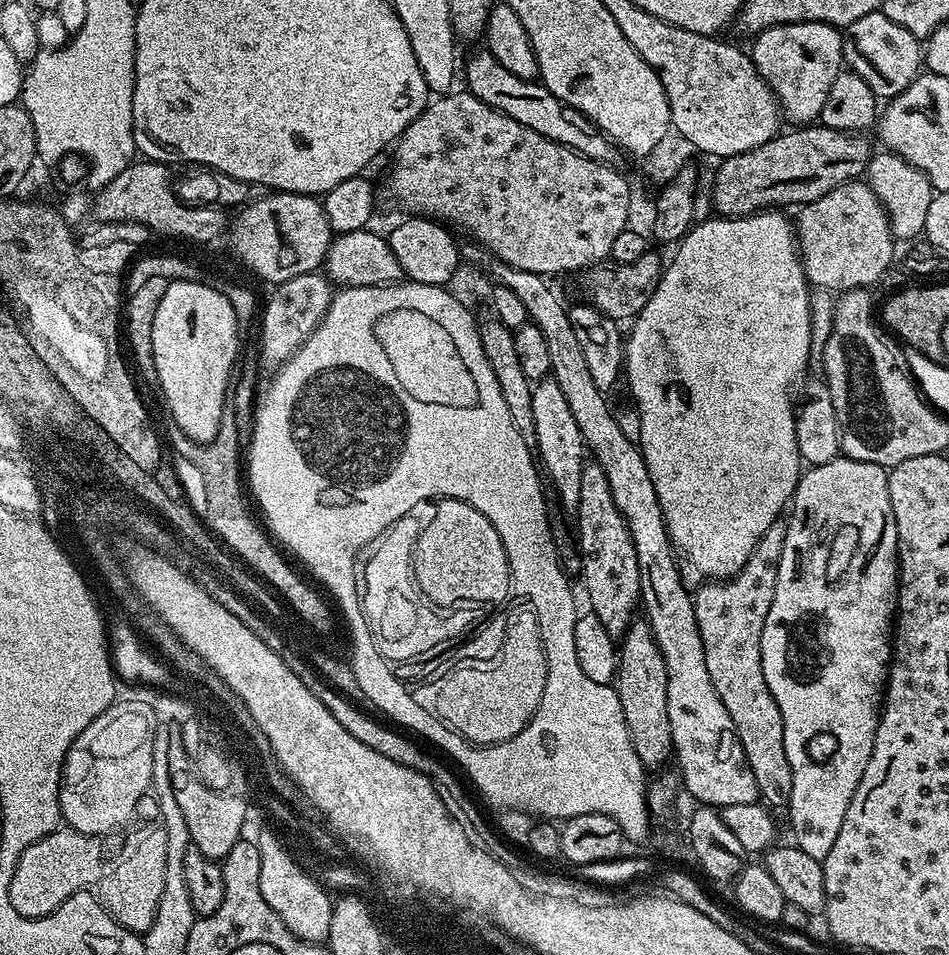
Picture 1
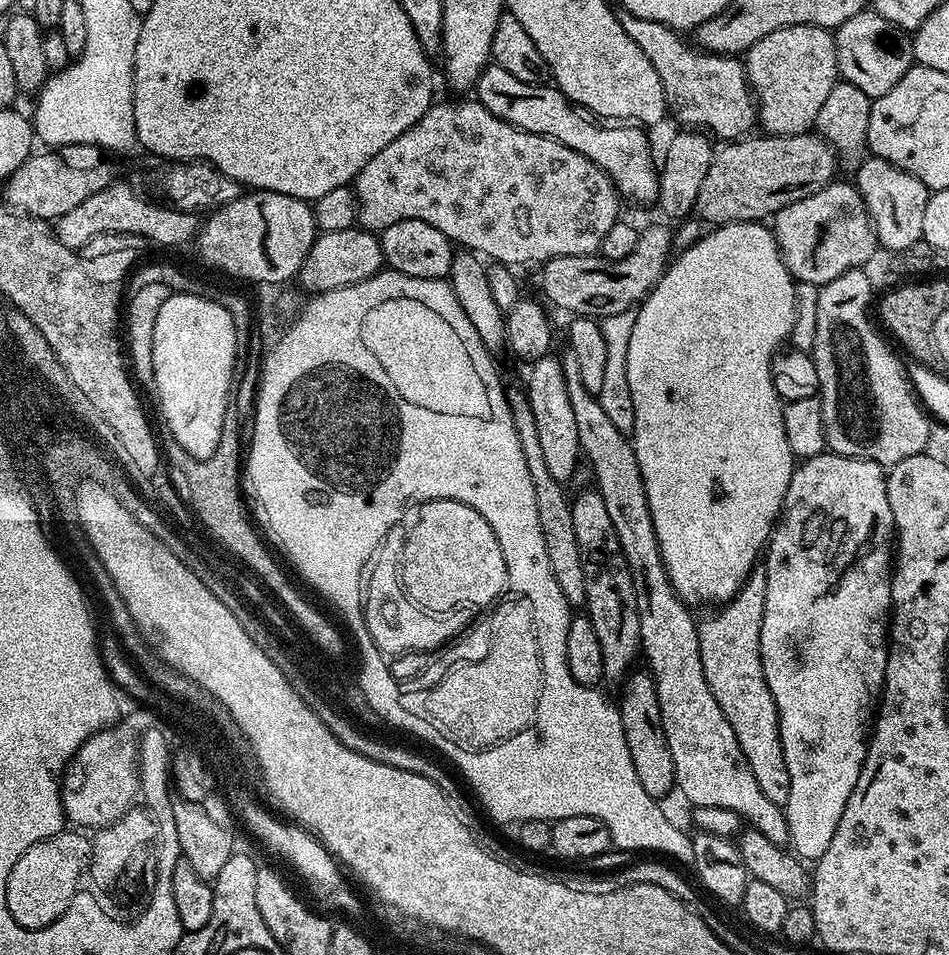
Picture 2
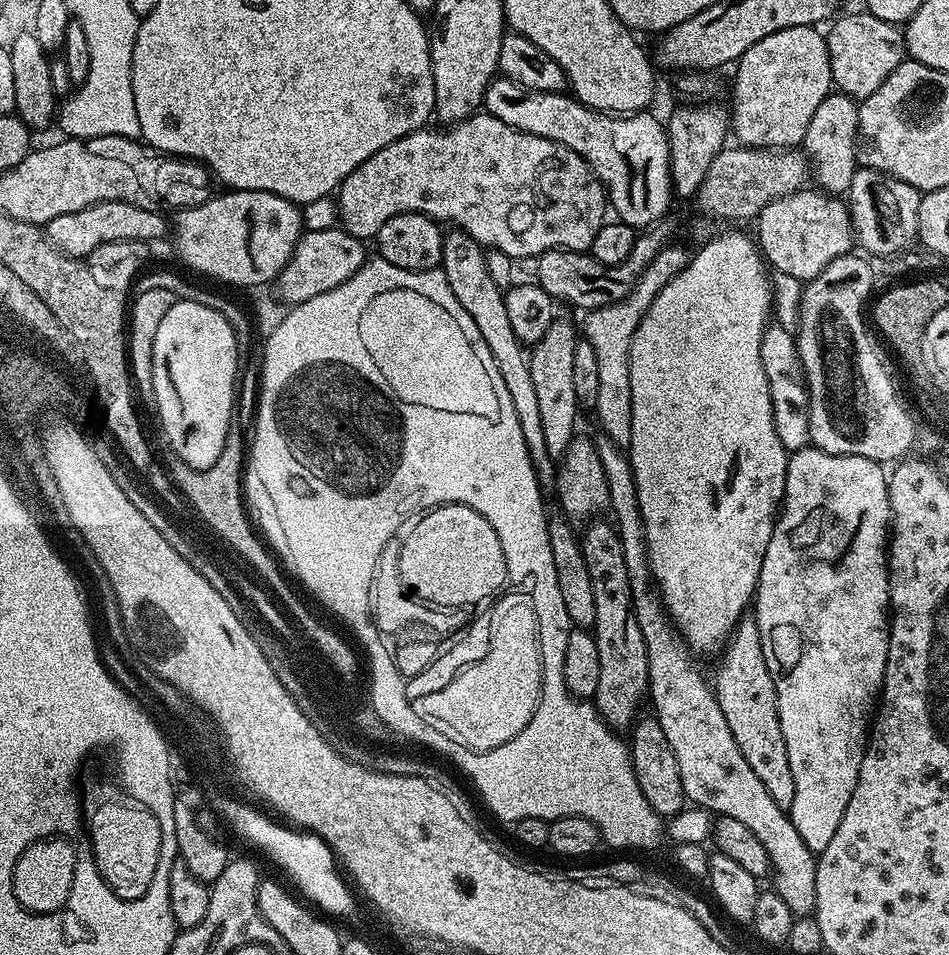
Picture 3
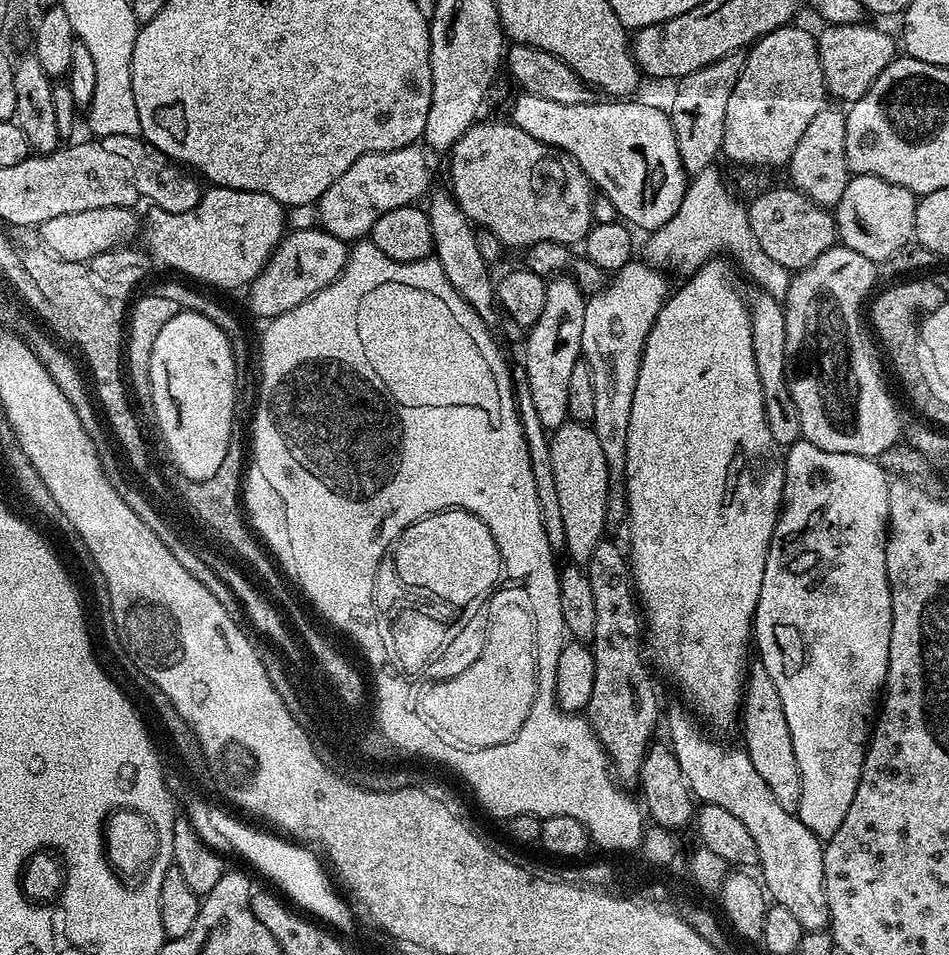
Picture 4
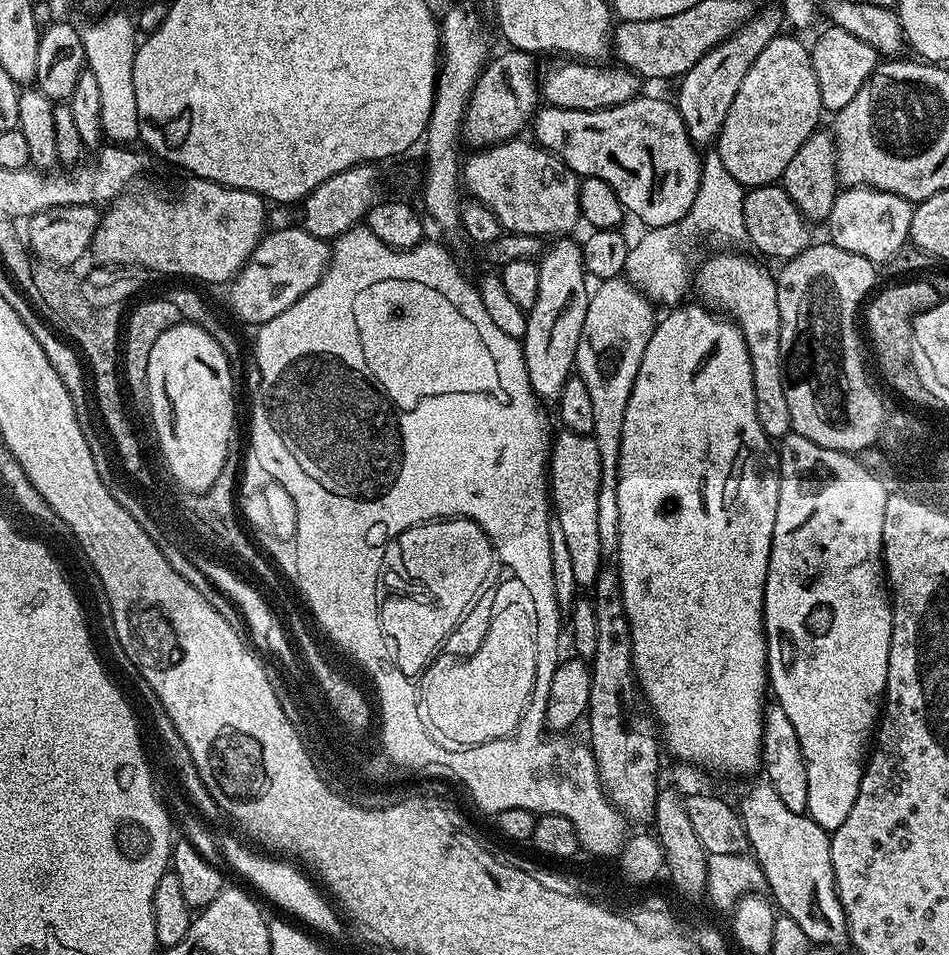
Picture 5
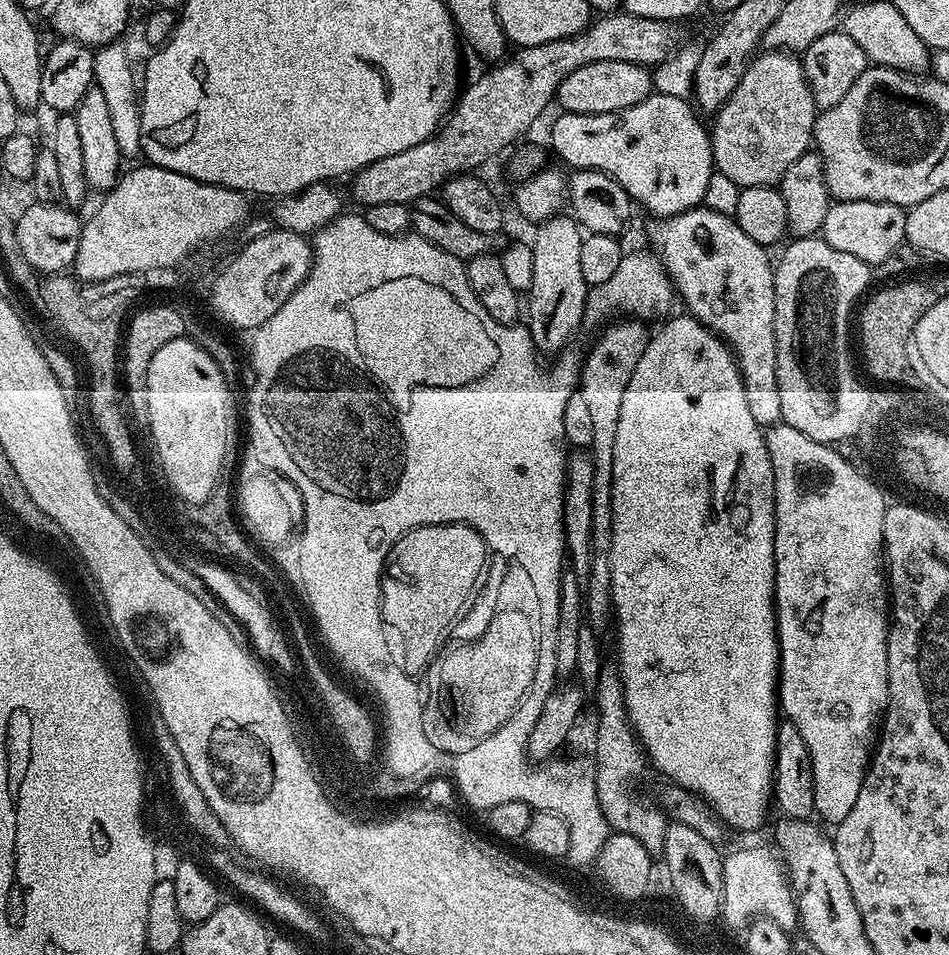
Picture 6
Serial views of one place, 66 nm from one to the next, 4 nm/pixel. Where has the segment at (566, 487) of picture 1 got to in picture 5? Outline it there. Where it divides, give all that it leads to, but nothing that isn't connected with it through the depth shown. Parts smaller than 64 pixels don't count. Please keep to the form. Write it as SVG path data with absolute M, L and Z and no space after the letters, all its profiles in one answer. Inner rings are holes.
M556 238L551 241L550 247L538 260L538 290L534 306L527 309L526 332L522 339L524 361L530 378L530 386L541 401L555 401L564 388L576 363L578 338L582 338L582 322L586 322L590 284L584 271L584 249L572 238Z

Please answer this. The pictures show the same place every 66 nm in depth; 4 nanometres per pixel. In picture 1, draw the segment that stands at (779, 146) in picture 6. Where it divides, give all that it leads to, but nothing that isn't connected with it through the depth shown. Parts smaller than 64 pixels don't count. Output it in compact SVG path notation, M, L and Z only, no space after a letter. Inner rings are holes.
M822 22L776 24L759 33L750 47L750 55L758 74L772 87L780 102L785 121L792 126L807 126L819 121L826 94L834 86L834 78L845 67L844 38L841 29Z

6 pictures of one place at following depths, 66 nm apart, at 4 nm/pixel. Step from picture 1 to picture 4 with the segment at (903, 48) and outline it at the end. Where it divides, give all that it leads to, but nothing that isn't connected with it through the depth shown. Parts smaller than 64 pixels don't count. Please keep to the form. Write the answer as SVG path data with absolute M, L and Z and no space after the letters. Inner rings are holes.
M868 23L828 24L819 29L816 45L822 62L824 87L829 97L837 96L845 102L862 98L862 94L870 90L874 78L878 78L878 74L886 70L888 63L896 59L897 41L895 44L890 33Z

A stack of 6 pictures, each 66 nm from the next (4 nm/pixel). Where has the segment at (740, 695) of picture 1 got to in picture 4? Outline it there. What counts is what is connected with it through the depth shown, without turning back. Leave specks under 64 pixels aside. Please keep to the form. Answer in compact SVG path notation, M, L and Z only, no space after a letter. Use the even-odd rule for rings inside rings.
M758 662L753 663L746 672L738 728L744 731L742 744L750 762L754 762L754 770L758 770L758 775L765 780L766 786L770 786L770 794L774 794L778 806L782 806L782 810L787 812L796 813L802 794L802 778L798 770L798 758L794 758L790 726L786 726L786 710L782 710L782 698L778 698L778 690L770 674L766 674L766 670Z

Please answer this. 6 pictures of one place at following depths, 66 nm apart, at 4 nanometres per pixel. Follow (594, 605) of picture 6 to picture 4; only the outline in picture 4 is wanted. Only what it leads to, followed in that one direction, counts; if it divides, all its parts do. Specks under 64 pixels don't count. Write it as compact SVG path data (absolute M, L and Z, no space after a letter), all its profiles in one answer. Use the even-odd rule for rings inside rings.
M634 258L626 266L622 266L622 270L618 270L614 275L605 283L604 287L599 292L593 292L586 299L586 318L582 322L582 350L580 355L582 362L586 366L590 366L590 378L594 381L594 418L590 422L593 431L596 432L599 443L602 445L603 453L606 454L606 466L609 467L609 496L608 496L608 511L607 523L614 526L620 520L623 521L628 515L628 497L624 495L624 467L626 466L626 434L630 430L630 406L634 406L634 386L638 382L638 374L640 373L640 358L644 353L644 343L650 334L650 330L658 314L660 307L663 306L666 297L669 295L670 287L668 288L669 277L665 275L661 269L652 267L651 264L645 262L643 259Z

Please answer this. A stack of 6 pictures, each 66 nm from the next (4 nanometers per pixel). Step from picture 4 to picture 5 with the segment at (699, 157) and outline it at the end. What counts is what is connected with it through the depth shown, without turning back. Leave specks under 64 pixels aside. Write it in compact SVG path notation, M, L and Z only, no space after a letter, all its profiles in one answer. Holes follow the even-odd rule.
M780 6L753 11L744 25L730 38L726 38L714 50L710 50L690 70L679 77L680 89L676 92L674 103L680 112L682 122L686 126L686 134L697 146L711 145L722 130L722 122L726 122L726 114L730 114L730 102L734 102L734 94L738 94L738 86L742 86L742 78L746 78L746 70L754 66L754 58L766 50L766 46L775 36L781 35L785 27L784 12Z

